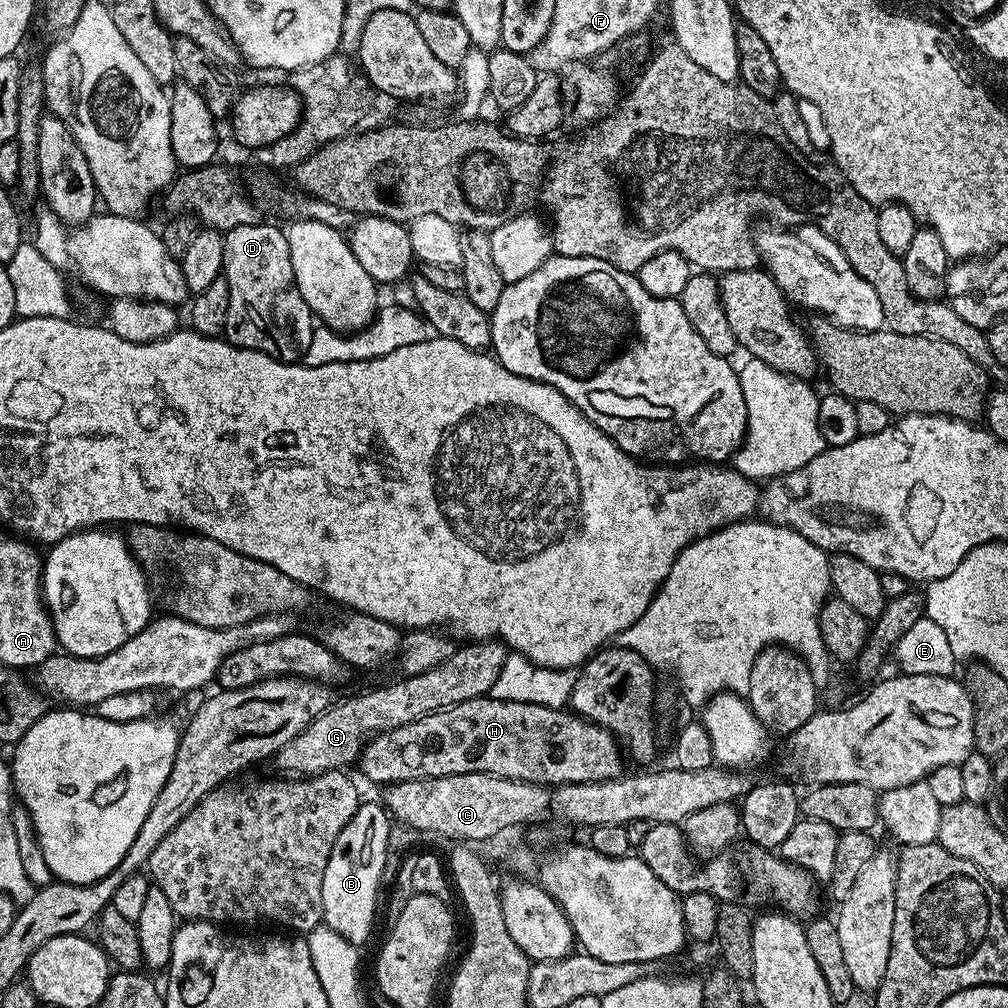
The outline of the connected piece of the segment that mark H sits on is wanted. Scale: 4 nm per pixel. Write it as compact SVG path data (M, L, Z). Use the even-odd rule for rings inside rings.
M489 694L458 702L458 706L450 706L406 726L398 726L398 730L375 733L364 745L358 768L364 771L366 779L373 780L374 783L380 784L379 786L475 772L531 784L559 786L615 780L625 771L623 759L625 760L622 744L617 737L608 729L601 728L599 724L591 724L589 720L571 710L534 706L534 702L506 702L496 700Z

